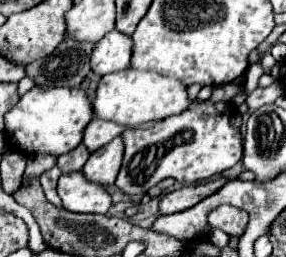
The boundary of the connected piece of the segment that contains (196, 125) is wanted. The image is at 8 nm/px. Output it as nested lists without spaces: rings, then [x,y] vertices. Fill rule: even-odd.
[[[193,101],[181,115],[163,119],[153,127],[125,129],[121,133],[125,155],[115,185],[125,195],[145,195],[165,177],[175,177],[183,185],[195,185],[231,169],[243,157],[243,137],[229,125],[231,115],[233,109],[227,101]]]

